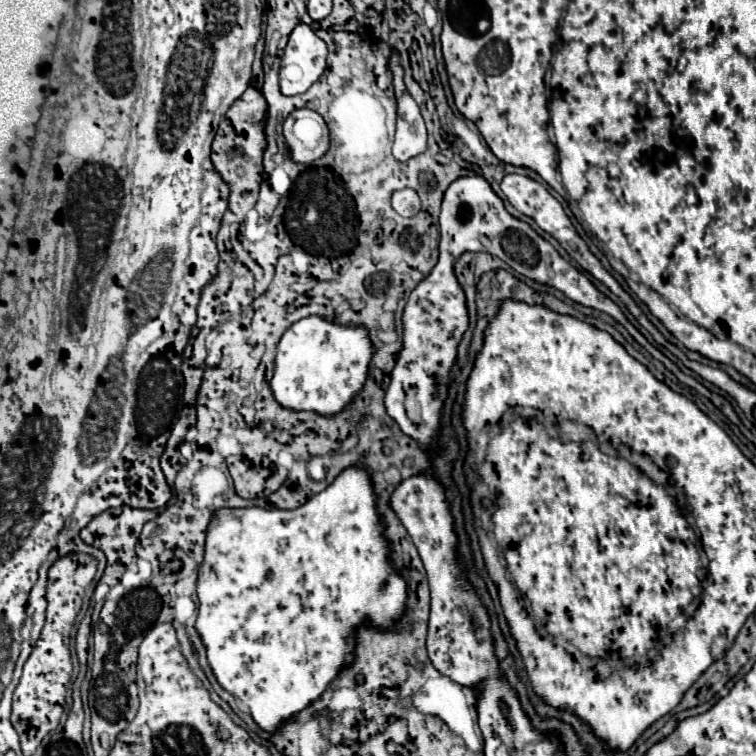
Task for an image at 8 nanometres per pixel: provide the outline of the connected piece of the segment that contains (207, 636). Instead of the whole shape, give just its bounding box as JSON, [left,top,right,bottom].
[197,466,407,734]

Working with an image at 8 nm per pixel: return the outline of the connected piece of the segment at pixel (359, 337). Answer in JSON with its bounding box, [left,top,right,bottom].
[271,316,375,418]

